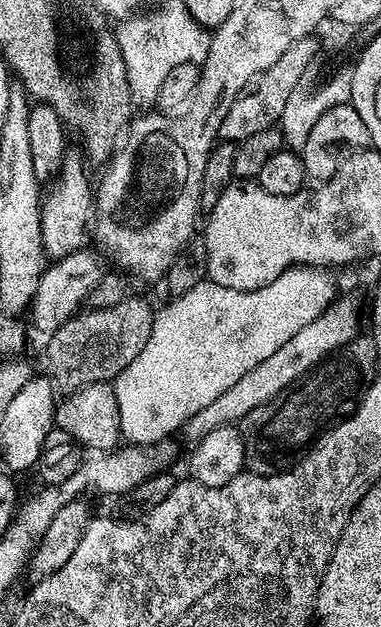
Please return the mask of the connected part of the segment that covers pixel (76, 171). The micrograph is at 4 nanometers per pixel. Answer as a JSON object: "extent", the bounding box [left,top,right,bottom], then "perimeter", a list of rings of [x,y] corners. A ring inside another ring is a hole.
{"extent":[42,153,92,261],"perimeter":[[[66,153],[62,157],[56,178],[53,180],[50,192],[45,192],[42,201],[42,248],[51,260],[57,261],[73,251],[83,250],[88,239],[88,220],[92,215],[92,179],[86,176],[87,164],[81,154]],[[83,163],[83,164],[82,164]],[[86,166],[86,167],[85,167]]]}

